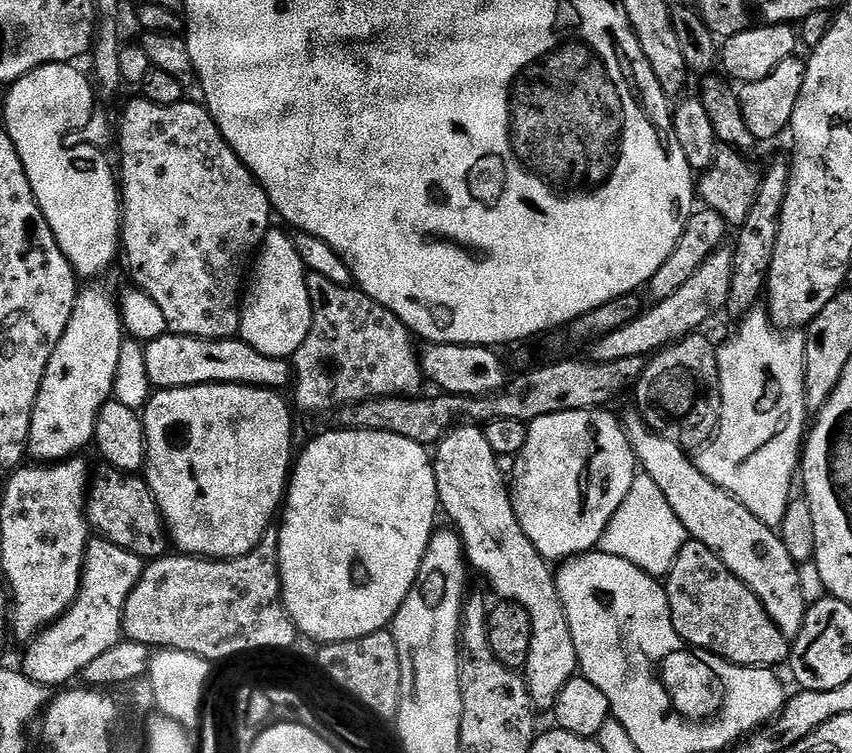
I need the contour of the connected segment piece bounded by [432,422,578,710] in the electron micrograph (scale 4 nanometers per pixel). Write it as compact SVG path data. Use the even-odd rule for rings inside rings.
M471 422L461 423L459 426L453 426L444 437L441 438L439 444L435 445L434 455L432 456L432 465L434 466L434 478L436 479L436 499L439 507L453 520L455 531L460 537L460 543L464 545L464 554L467 563L471 565L473 569L476 568L484 575L486 583L492 587L492 592L496 595L497 601L509 600L514 602L518 606L522 606L522 610L526 610L526 614L530 614L530 654L526 658L524 667L522 669L522 675L524 681L528 684L528 693L532 699L533 705L537 709L548 710L555 709L556 699L558 694L562 694L562 686L566 686L566 682L570 682L573 676L577 675L578 665L576 663L576 651L574 650L574 638L570 634L570 622L566 618L566 610L562 606L562 598L558 598L558 586L556 585L556 574L553 565L549 561L545 560L542 554L538 554L538 550L530 542L530 538L526 538L526 534L522 530L522 526L518 522L518 518L514 514L514 506L512 505L512 494L509 485L506 483L506 472L500 469L501 461L494 454L494 450L490 450L490 442L486 442L486 434L483 427L477 426Z

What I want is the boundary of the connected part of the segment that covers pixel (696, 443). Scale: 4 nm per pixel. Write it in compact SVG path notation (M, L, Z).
M693 334L683 336L677 344L660 349L645 363L644 373L634 385L635 411L644 419L644 424L650 431L662 438L670 438L670 442L685 450L699 450L715 436L716 427L720 425L720 367L717 351L717 345L712 345L704 334Z

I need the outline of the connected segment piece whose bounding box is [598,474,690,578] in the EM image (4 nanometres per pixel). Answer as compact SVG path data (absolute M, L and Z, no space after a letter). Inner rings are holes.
M640 474L630 486L630 494L622 498L622 506L618 506L614 518L610 518L598 548L606 554L614 554L614 558L626 558L626 562L634 562L634 566L646 574L664 578L689 539L688 531L682 522L678 522L674 510L670 510L670 502L666 502L662 490L654 486L649 476Z

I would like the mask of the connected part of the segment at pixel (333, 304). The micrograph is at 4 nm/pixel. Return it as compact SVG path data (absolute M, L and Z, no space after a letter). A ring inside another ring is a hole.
M309 272L306 278L306 290L310 294L312 321L306 334L306 342L298 346L290 363L294 373L296 388L295 407L304 412L335 413L337 408L347 404L357 404L363 400L374 400L383 396L405 396L416 398L421 395L420 387L425 387L424 372L420 369L420 358L414 337L386 306L374 302L359 288L322 278L322 274Z

